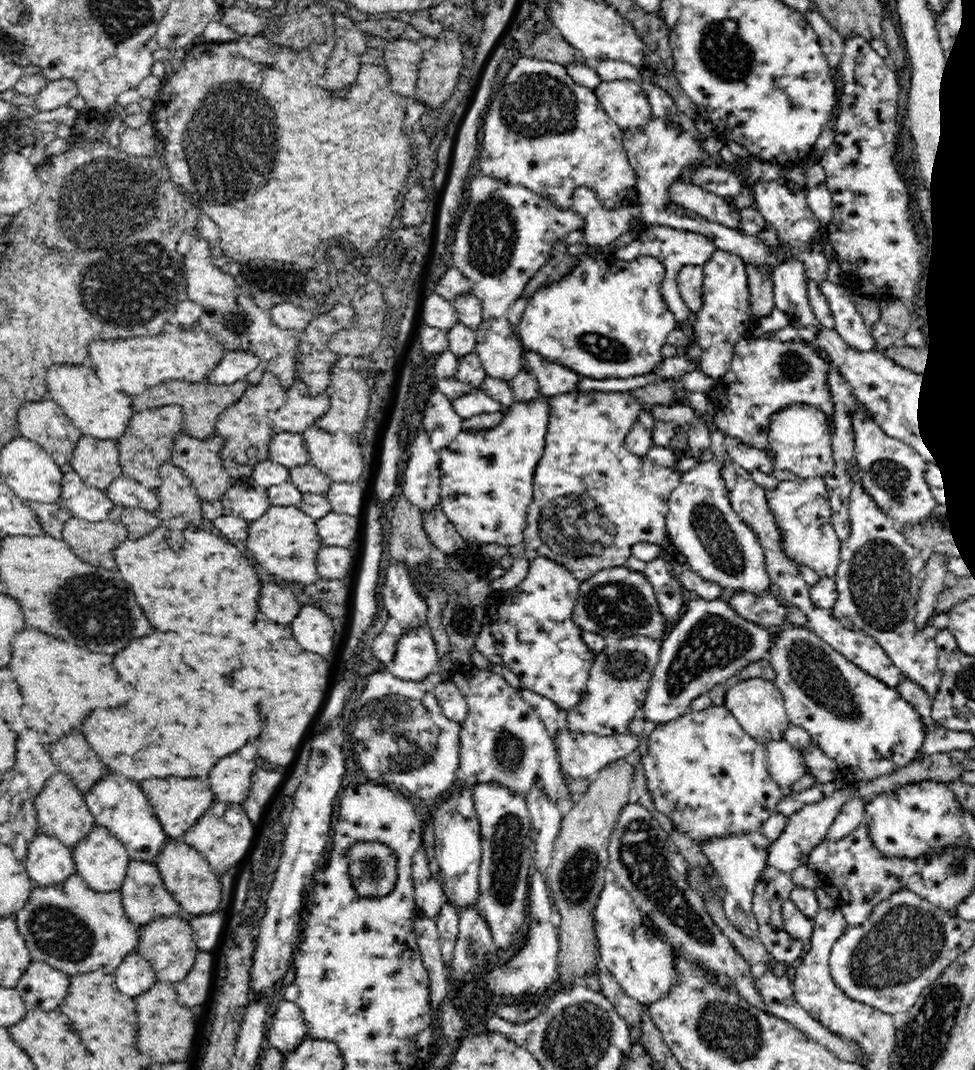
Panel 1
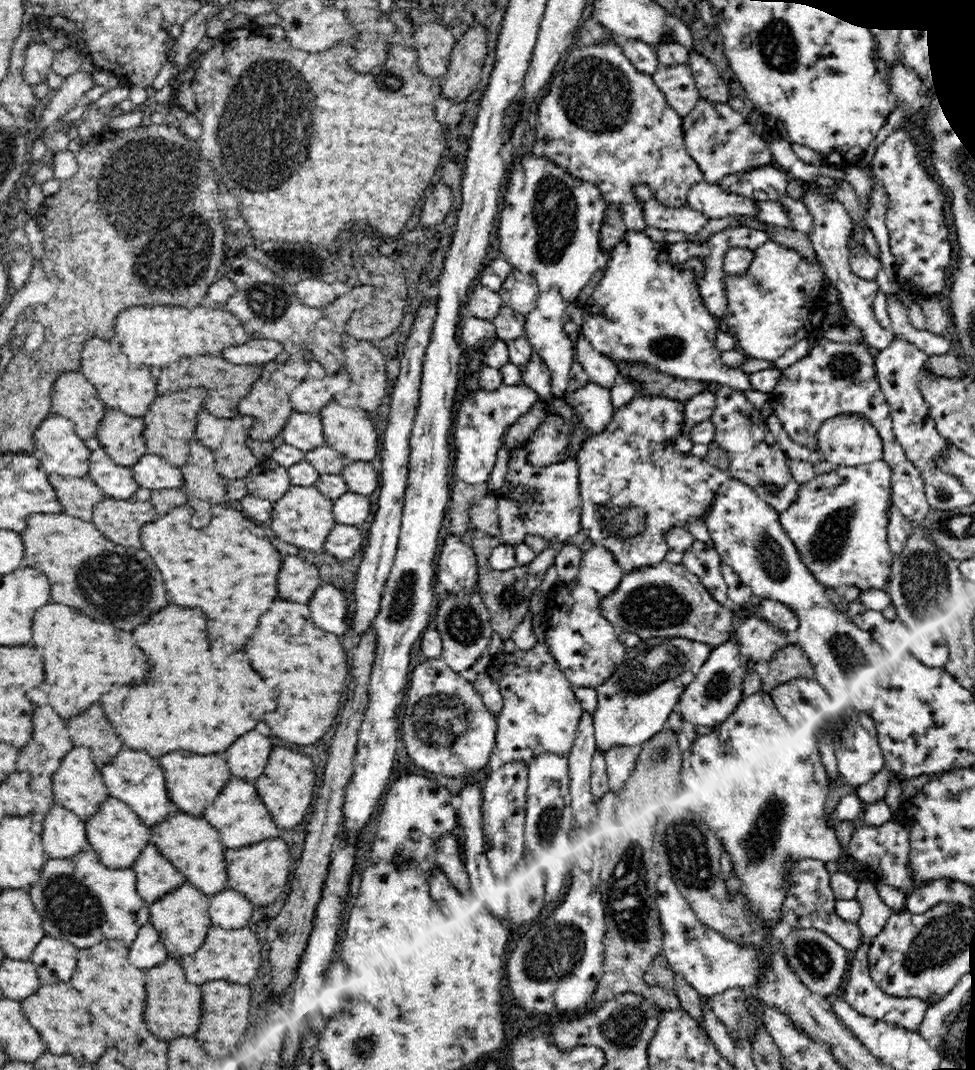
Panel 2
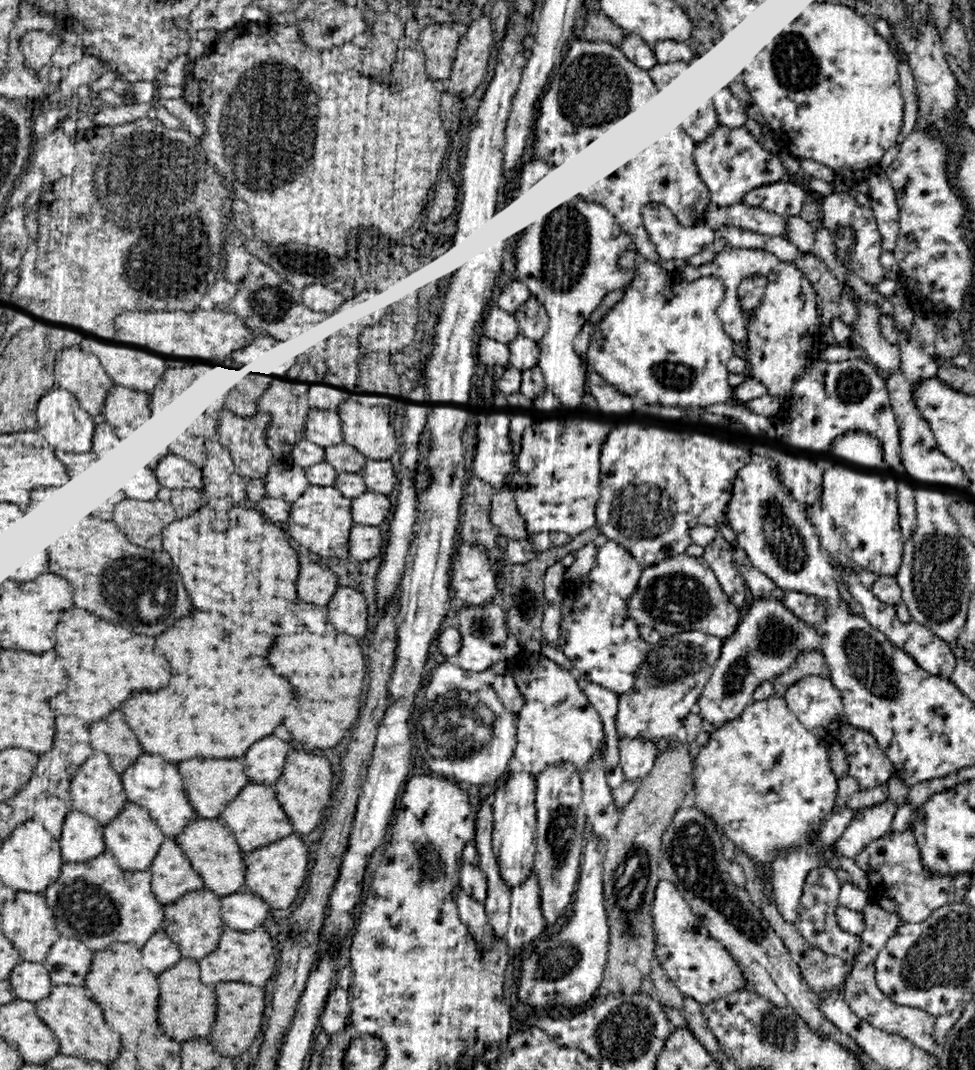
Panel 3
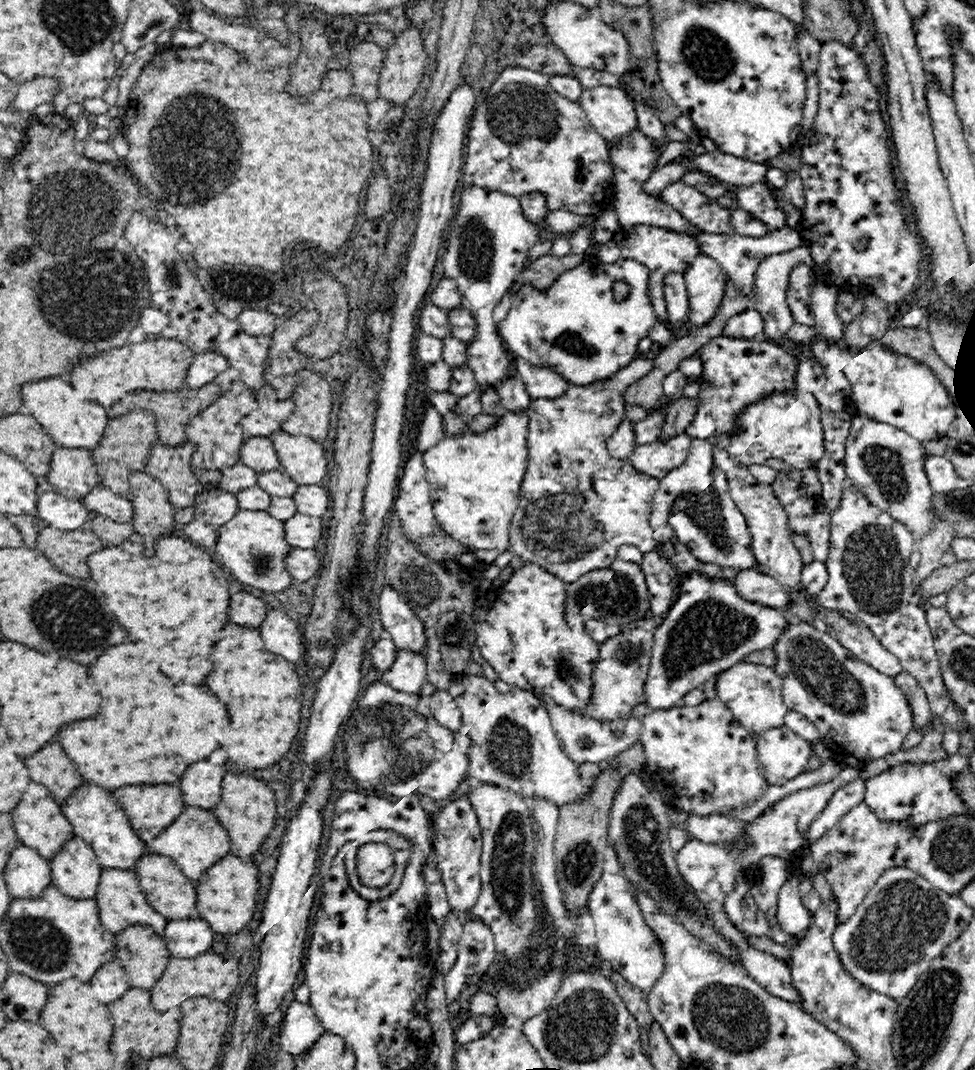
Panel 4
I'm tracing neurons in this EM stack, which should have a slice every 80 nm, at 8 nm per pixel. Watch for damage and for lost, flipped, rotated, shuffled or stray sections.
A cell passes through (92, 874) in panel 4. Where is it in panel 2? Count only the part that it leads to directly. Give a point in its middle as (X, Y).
(119, 836)

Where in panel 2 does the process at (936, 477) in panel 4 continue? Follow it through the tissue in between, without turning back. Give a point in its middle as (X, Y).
(971, 472)

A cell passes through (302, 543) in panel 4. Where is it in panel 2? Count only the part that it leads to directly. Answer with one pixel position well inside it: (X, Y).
(351, 509)

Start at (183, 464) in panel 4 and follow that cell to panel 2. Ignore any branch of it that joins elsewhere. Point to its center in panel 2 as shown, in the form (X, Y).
(226, 437)

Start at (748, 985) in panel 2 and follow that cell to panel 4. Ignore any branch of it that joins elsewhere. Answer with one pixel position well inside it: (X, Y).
(625, 941)

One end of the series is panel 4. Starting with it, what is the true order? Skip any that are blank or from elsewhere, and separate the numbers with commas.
4, 1, 3, 2

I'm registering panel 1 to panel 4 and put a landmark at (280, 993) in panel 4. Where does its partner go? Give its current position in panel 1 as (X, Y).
(271, 994)

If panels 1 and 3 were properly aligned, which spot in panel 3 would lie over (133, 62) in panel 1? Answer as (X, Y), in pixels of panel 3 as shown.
(177, 37)

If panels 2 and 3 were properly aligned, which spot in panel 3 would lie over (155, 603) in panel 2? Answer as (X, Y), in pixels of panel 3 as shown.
(171, 606)

